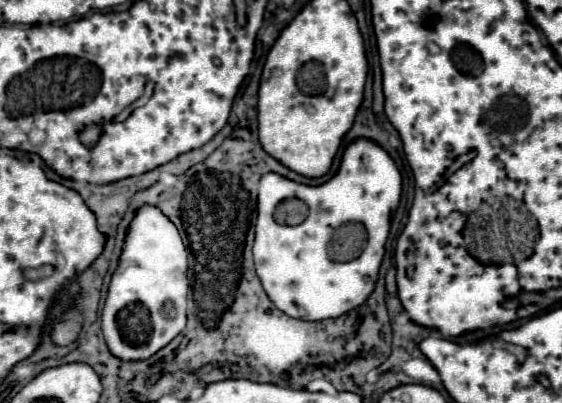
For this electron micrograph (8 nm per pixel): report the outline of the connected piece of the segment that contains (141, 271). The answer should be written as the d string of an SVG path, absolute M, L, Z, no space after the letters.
M143 206L125 238L119 266L111 278L101 330L111 354L123 362L141 362L165 348L187 322L187 248L175 224L155 206Z

